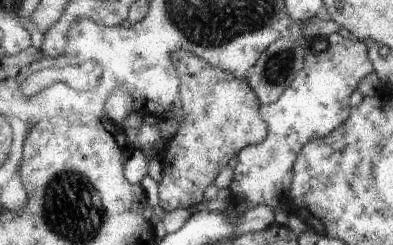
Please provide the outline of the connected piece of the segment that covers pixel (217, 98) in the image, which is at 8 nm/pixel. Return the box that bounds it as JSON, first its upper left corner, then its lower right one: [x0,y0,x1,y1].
[159,50,267,212]

